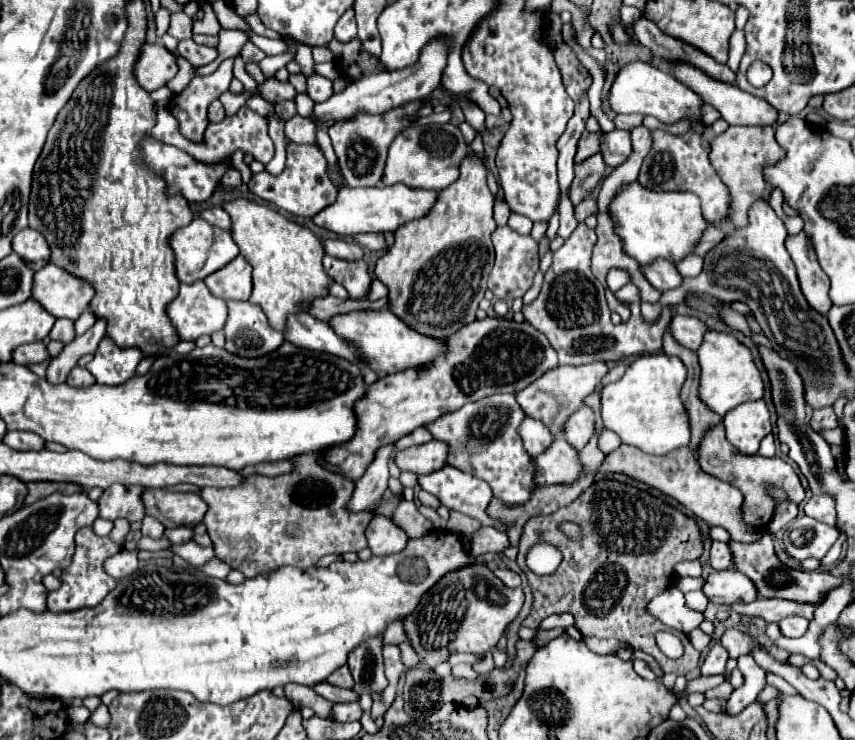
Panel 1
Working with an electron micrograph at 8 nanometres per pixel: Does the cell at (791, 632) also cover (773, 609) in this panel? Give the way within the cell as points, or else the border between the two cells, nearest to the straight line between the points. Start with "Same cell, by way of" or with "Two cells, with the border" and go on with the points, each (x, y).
Two cells, with the border (779, 623), (781, 621), (784, 621), (784, 618), (796, 616), (804, 617), (807, 621), (809, 621)

